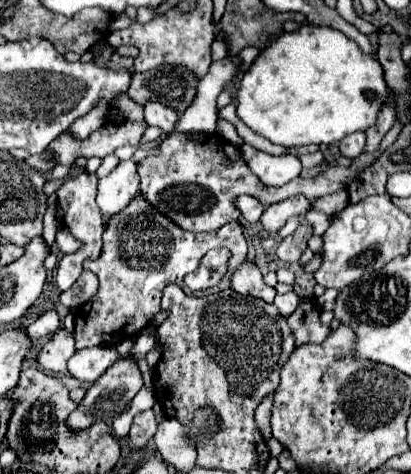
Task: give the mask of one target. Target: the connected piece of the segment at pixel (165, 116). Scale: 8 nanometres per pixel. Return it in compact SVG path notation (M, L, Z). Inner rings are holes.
M159 102L145 104L145 122L149 126L161 128L163 134L171 134L175 130L175 120L177 120L177 114L173 110L169 110L167 106L163 106Z

